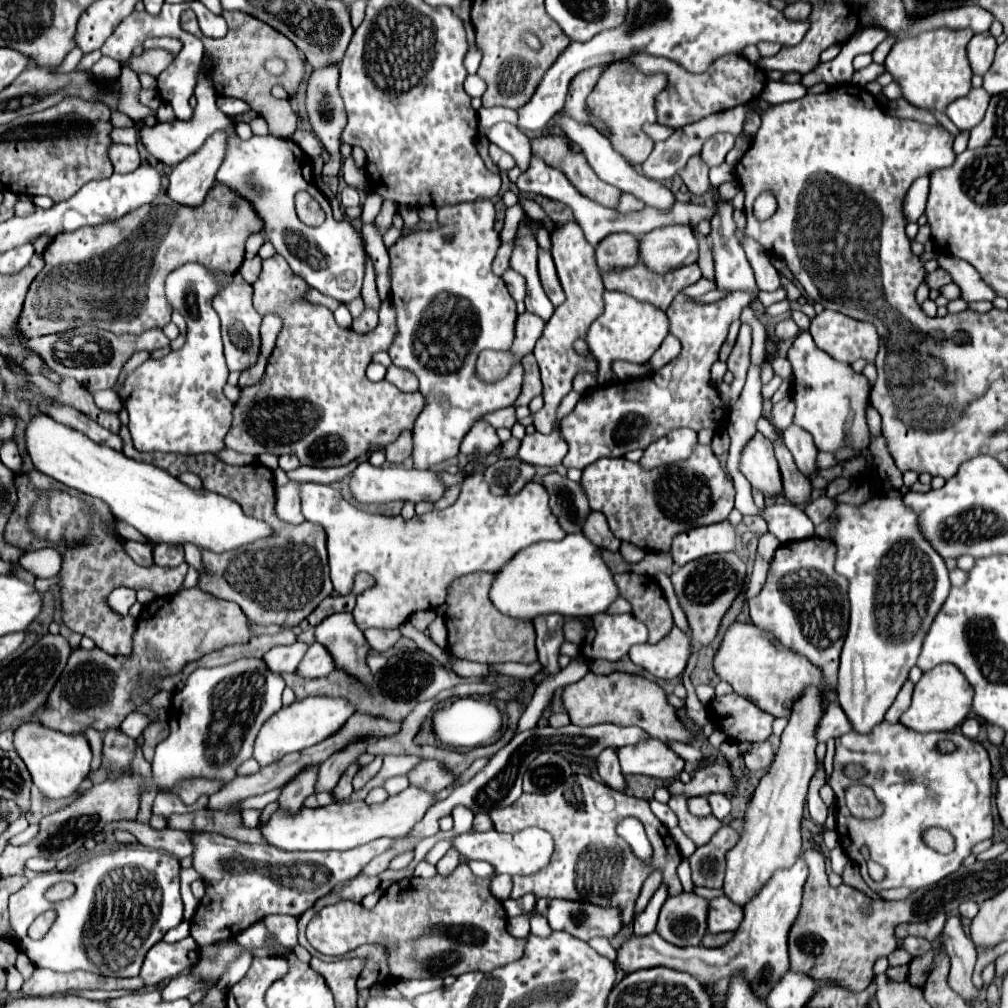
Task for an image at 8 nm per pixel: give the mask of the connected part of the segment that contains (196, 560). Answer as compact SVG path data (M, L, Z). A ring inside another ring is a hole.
M186 543L186 545L184 545L184 551L186 551L186 563L192 565L196 571L204 573L206 569L204 569L204 565L202 565L202 553L200 553L200 549L194 547L194 545L190 545L190 543Z

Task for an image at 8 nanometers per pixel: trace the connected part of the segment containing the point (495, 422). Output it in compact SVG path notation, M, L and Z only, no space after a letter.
M506 407L506 409L500 409L500 411L494 411L494 413L488 413L482 417L482 421L490 423L494 429L498 427L512 427L516 417L514 417L514 407Z

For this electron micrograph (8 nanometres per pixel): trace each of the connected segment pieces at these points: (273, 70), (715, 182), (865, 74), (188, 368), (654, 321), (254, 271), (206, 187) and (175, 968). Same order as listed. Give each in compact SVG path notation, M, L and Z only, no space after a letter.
M270 57L265 63L265 68L270 75L276 75L276 77L286 71L286 65L284 61L280 61L280 57Z
M724 162L719 167L711 168L709 171L709 180L713 188L718 188L722 183L735 179L734 168Z
M872 63L872 65L868 65L868 67L860 69L860 71L856 71L856 73L854 73L852 83L856 83L856 85L862 85L862 87L864 87L866 83L874 81L880 73L884 73L884 65L876 65L876 63Z
M198 263L178 267L166 279L168 301L180 305L186 317L188 333L182 349L168 353L162 359L148 359L136 371L128 373L124 383L114 385L124 409L130 415L130 435L138 451L172 451L182 455L218 453L216 457L230 465L248 465L252 455L240 455L224 449L224 435L232 423L234 405L224 395L228 367L222 353L220 319L212 309L212 297L218 293L216 277Z
M604 291L604 313L590 325L586 333L586 343L592 351L592 355L598 361L598 383L600 385L612 385L616 381L616 375L612 371L612 363L622 359L628 363L646 363L656 353L664 337L668 335L668 317L664 311L636 301L630 295L618 293L618 291Z
M256 255L254 259L242 263L242 267L240 267L240 275L244 277L244 281L248 281L248 283L256 283L256 279L258 279L258 275L260 275L260 261L262 261L262 259Z
M214 133L198 153L190 155L172 169L166 195L186 207L202 205L214 185L214 175L224 159L224 149L224 133Z
M186 937L178 943L158 941L152 947L152 953L144 959L140 977L148 987L162 983L164 979L174 979L176 975L190 973L190 969L200 961L200 947L192 937Z

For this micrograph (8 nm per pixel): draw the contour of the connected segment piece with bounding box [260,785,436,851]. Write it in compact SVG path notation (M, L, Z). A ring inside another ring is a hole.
M410 785L402 793L388 797L384 803L366 805L364 801L354 803L330 803L320 809L304 807L300 813L276 811L270 821L260 827L266 841L284 851L344 851L380 837L404 837L416 823L422 821L426 811L436 805L436 793Z

